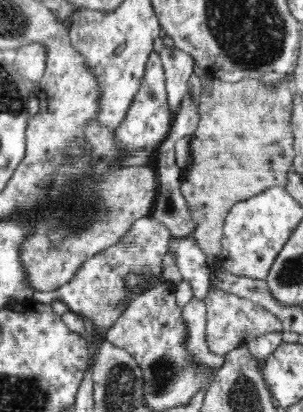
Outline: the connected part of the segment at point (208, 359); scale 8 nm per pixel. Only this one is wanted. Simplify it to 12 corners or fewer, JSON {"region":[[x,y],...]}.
{"region":[[206,300],[182,307],[185,348],[194,361],[214,372],[225,355],[208,348]]}

